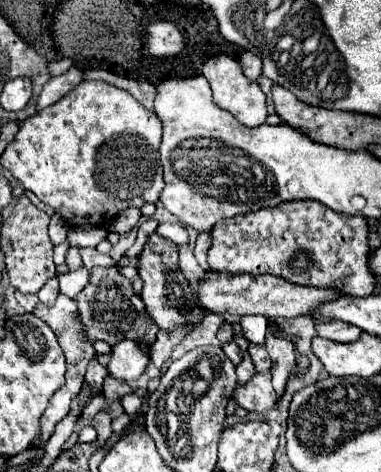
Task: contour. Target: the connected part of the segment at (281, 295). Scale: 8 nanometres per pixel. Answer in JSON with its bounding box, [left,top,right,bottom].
[198,272,340,320]

